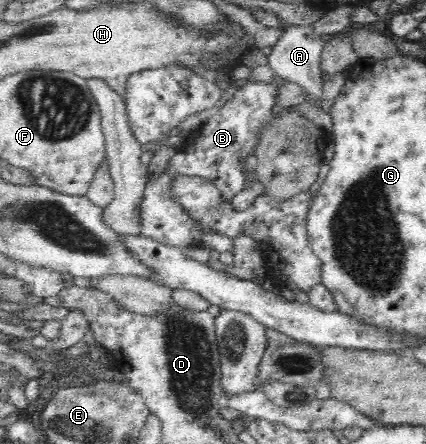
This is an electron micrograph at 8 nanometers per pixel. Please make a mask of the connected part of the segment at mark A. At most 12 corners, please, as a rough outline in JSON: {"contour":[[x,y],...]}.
{"contour":[[312,26],[282,28],[269,66],[322,96],[321,56],[326,37]]}

